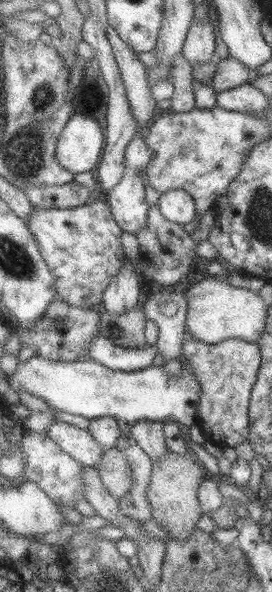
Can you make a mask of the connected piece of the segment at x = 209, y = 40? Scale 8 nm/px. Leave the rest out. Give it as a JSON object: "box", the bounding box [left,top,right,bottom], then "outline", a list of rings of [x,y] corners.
{"box":[181,19,216,68],"outline":[[[207,19],[190,24],[182,44],[181,54],[186,63],[194,68],[213,59],[216,32]]]}

